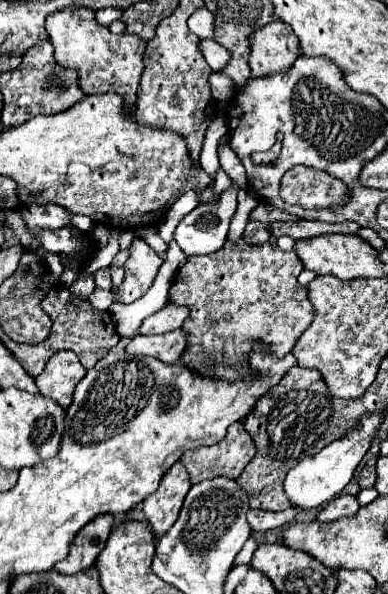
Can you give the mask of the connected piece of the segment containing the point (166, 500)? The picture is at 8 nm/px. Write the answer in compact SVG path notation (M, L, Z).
M176 462L162 478L160 488L144 500L144 514L152 526L156 540L176 522L180 506L190 490L190 478L182 462Z

